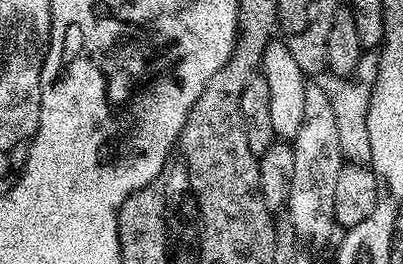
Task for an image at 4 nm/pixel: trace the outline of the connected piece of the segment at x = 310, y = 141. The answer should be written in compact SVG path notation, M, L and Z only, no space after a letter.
M306 85L306 103L302 111L302 127L291 140L294 151L294 179L290 182L290 199L286 212L294 223L294 231L301 242L324 245L332 237L336 225L334 190L338 171L346 163L338 143L338 123L334 123L332 97L324 94L320 85Z

